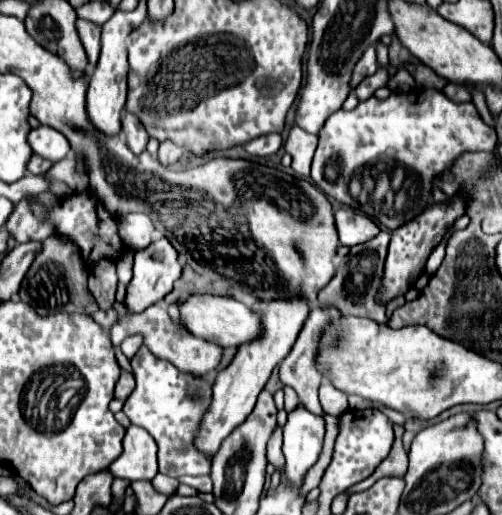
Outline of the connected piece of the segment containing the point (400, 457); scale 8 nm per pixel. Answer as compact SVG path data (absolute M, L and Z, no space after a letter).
M396 439L390 455L380 463L380 467L370 477L350 487L346 492L352 495L369 489L380 477L404 477L406 469L408 469L408 453L402 445L402 439Z

